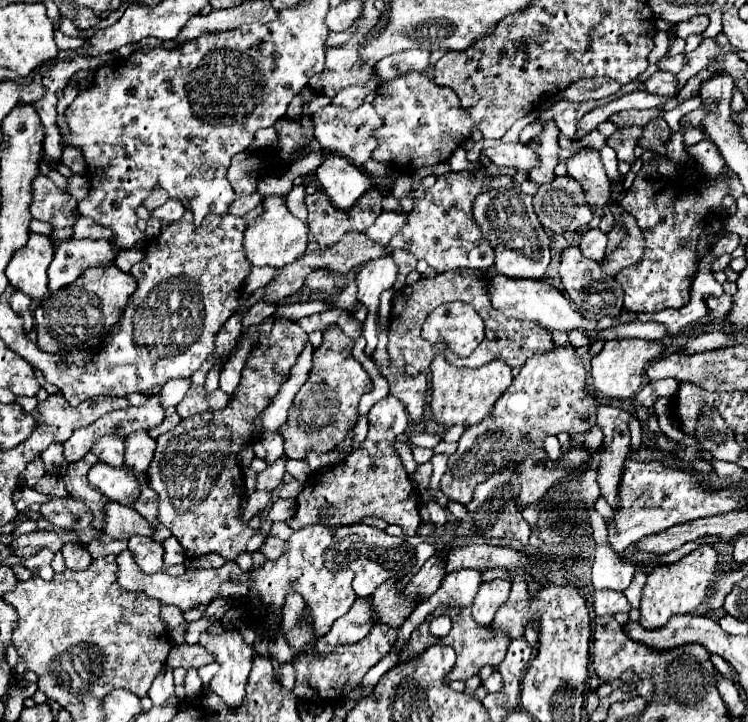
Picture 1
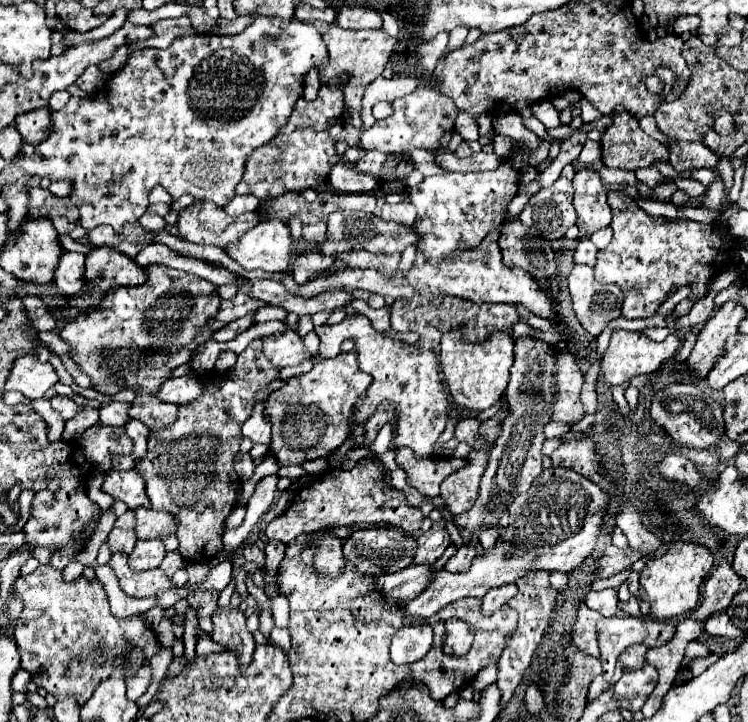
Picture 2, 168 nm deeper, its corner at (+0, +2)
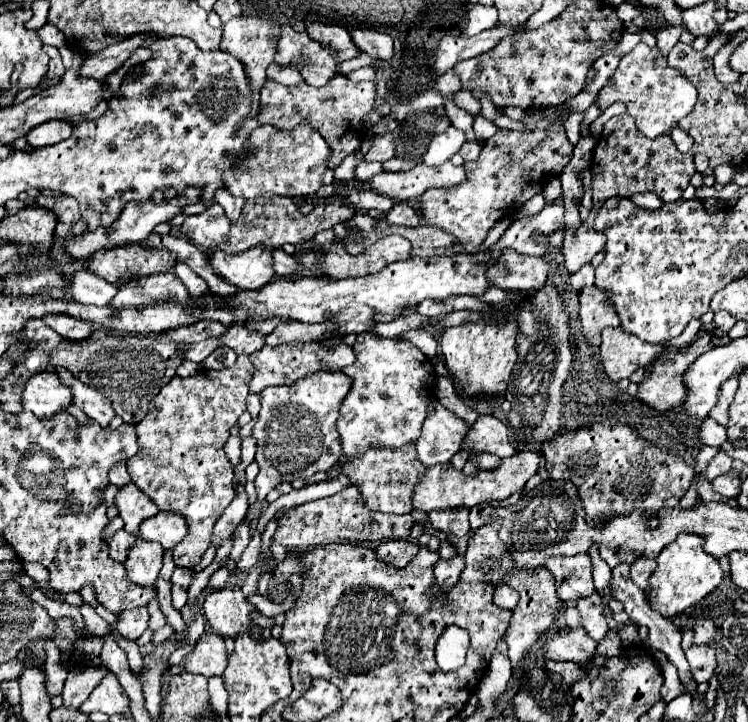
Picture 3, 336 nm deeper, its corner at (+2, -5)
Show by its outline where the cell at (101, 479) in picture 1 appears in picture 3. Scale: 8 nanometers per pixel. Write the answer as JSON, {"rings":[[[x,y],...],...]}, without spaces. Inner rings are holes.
{"rings":[[[132,482],[118,490],[114,506],[118,508],[120,518],[124,520],[124,530],[132,534],[138,532],[138,526],[144,518],[150,518],[160,512],[160,508],[154,506],[154,502],[142,490],[138,490],[138,486],[134,486]]]}

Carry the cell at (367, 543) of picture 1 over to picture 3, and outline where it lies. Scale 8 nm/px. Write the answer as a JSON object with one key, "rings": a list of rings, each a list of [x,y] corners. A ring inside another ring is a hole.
{"rings":[[[402,540],[402,542],[380,542],[374,548],[374,554],[378,560],[382,560],[388,566],[396,566],[396,568],[404,568],[418,552],[418,544],[410,542],[410,540]]]}

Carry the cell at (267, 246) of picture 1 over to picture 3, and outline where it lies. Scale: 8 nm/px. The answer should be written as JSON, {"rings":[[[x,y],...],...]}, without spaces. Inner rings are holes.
{"rings":[[[254,246],[242,254],[222,254],[220,250],[214,250],[210,262],[216,274],[234,286],[242,290],[258,290],[274,278],[272,252],[274,250],[266,246]]]}

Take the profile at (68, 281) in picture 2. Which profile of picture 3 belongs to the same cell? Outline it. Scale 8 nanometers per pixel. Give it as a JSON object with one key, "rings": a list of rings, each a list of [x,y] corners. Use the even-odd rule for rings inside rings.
{"rings":[[[78,270],[68,280],[68,294],[74,302],[108,306],[116,292],[118,292],[116,284],[106,282],[104,278],[92,274],[90,270]]]}

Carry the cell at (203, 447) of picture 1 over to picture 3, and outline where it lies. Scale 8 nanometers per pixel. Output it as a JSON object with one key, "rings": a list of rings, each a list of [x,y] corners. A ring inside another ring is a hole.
{"rings":[[[240,354],[232,368],[200,370],[198,374],[194,374],[190,378],[174,376],[172,382],[168,382],[158,392],[158,396],[154,396],[146,418],[140,424],[136,424],[140,452],[126,462],[132,482],[146,496],[150,496],[152,502],[160,510],[178,512],[184,516],[184,520],[188,524],[188,536],[178,546],[174,546],[176,566],[192,568],[200,562],[202,554],[210,546],[210,538],[212,538],[212,530],[214,530],[216,520],[222,516],[224,508],[236,496],[234,486],[232,486],[234,468],[224,454],[224,444],[230,436],[230,428],[236,424],[238,416],[246,410],[246,396],[248,396],[248,384],[252,378],[252,372],[254,372],[254,364],[250,362],[250,356]]]}

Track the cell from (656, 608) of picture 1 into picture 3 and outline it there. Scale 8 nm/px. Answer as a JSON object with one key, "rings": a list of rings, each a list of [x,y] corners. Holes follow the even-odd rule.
{"rings":[[[680,534],[674,542],[670,542],[670,546],[664,546],[662,554],[658,554],[658,568],[650,576],[648,602],[664,618],[688,614],[708,592],[712,592],[720,584],[720,564],[714,556],[704,552],[702,542],[704,540],[696,534]]]}

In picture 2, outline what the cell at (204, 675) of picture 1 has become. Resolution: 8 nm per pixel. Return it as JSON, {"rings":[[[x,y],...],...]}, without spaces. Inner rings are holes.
{"rings":[[[204,636],[204,638],[198,641],[196,645],[196,653],[197,655],[208,655],[214,652],[225,652],[226,649],[220,645],[216,644],[209,636]]]}

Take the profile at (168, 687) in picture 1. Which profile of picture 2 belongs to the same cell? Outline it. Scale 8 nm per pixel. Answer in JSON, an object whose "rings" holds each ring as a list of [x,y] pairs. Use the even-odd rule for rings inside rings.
{"rings":[[[164,615],[162,617],[162,621],[160,621],[160,625],[158,625],[158,631],[156,631],[156,637],[158,637],[158,641],[160,641],[160,645],[164,647],[164,649],[170,649],[172,647],[172,643],[174,643],[174,633],[172,633],[172,621]]]}

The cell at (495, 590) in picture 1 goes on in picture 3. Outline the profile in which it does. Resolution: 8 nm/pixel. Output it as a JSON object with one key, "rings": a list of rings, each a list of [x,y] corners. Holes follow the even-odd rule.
{"rings":[[[508,584],[496,588],[496,592],[494,592],[494,604],[496,606],[506,608],[506,610],[514,610],[516,602],[518,602],[518,594]]]}

